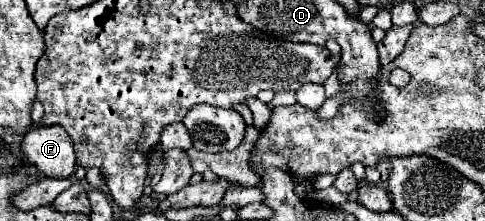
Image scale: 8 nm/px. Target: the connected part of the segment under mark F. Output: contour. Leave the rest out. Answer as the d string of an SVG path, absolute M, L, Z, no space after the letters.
M46 125L28 131L22 149L30 163L34 163L44 175L70 177L74 173L74 145L64 127Z

